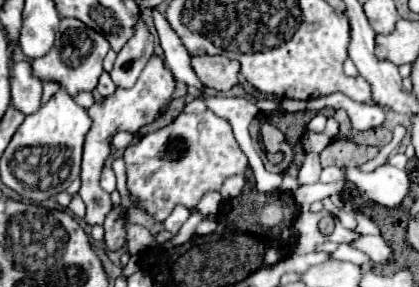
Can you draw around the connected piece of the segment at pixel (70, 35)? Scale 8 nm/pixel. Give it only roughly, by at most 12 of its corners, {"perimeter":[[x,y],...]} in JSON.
{"perimeter":[[62,18],[54,48],[32,60],[38,78],[70,96],[96,88],[110,44]]}

